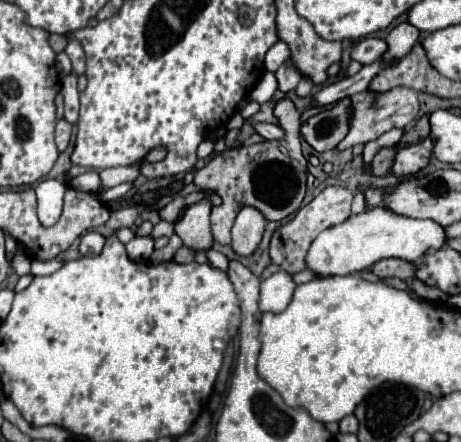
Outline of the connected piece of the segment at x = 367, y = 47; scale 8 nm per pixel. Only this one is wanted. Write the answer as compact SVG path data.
M363 38L351 52L351 58L361 64L371 64L387 52L387 42L383 38Z

